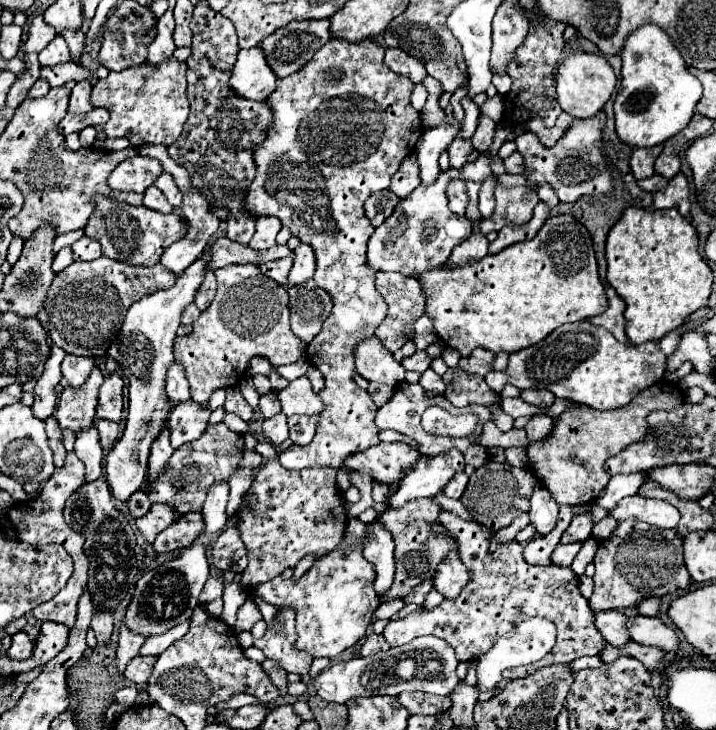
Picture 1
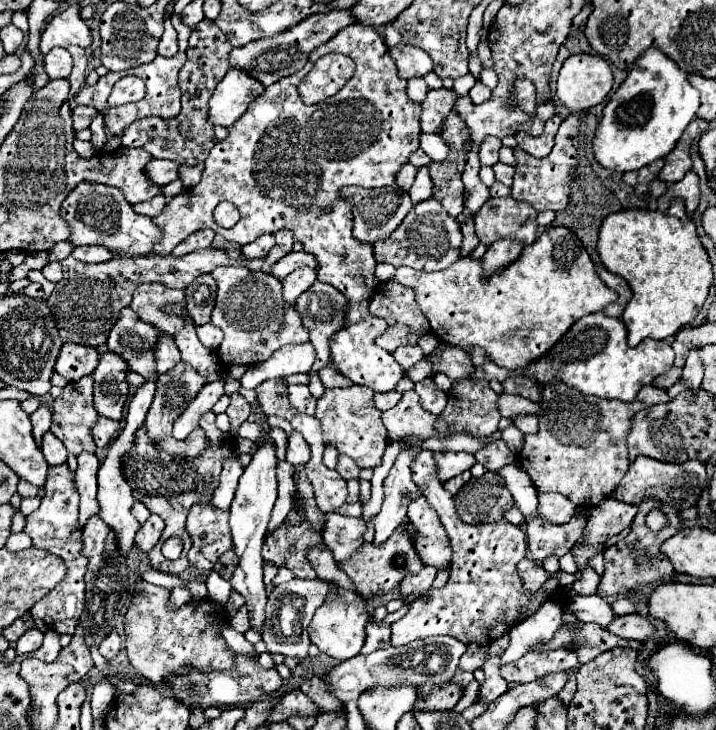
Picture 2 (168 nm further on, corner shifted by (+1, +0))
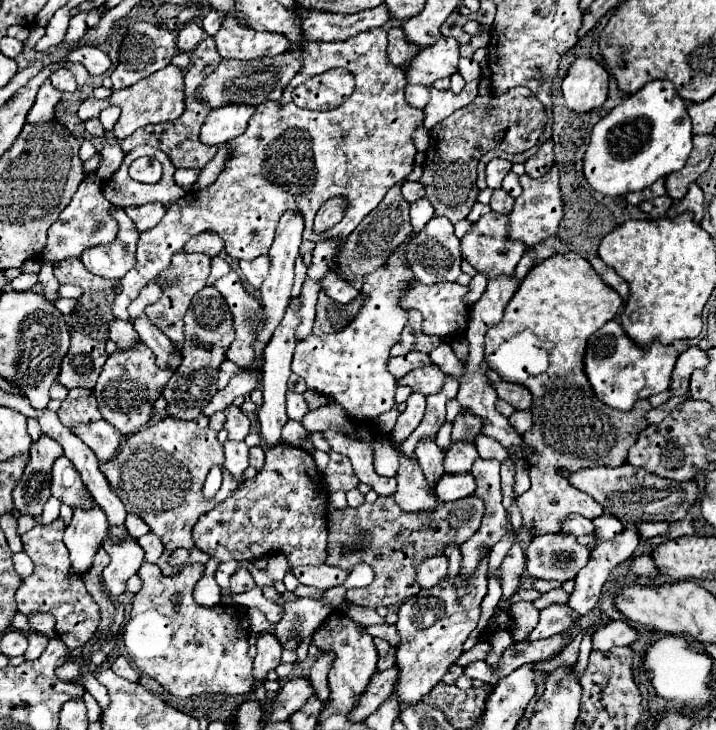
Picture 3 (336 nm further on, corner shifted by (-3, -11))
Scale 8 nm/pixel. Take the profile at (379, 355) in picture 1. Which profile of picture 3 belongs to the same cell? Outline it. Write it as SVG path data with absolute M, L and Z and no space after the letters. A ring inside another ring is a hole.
M421 198L409 204L411 216L411 234L399 244L385 262L385 272L371 272L363 278L363 296L365 304L349 326L341 332L307 336L297 340L291 371L307 382L307 388L333 398L341 404L355 420L373 422L379 414L389 412L395 406L395 378L387 372L389 350L399 342L401 330L407 324L407 310L399 306L403 294L417 282L409 262L405 260L405 248L413 234L421 232L425 224L435 216L433 206L427 198Z

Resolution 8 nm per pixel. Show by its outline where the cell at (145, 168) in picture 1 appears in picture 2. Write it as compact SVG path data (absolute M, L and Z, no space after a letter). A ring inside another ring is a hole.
M151 159L145 165L145 175L149 177L149 181L153 181L155 185L167 185L169 181L177 179L177 169L179 165L175 161L167 161L167 159Z

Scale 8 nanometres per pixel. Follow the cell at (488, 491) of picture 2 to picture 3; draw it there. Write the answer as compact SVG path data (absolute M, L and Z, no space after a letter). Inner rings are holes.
M467 496L455 502L437 504L435 510L423 510L423 512L403 512L393 498L377 498L373 504L361 504L359 508L343 508L333 510L327 522L329 530L329 544L327 544L327 564L339 566L347 572L351 572L359 562L367 562L375 578L365 588L353 588L345 592L345 600L351 604L377 608L377 606L391 606L391 604L403 604L407 598L415 596L421 588L415 582L415 570L425 556L433 556L433 552L443 552L443 544L457 542L463 544L473 536L473 532L479 530L481 518L483 518L483 500L477 496ZM364 532L369 536L369 544L365 548L356 551L353 548L347 556L339 554L339 545L348 543L353 546L353 541Z

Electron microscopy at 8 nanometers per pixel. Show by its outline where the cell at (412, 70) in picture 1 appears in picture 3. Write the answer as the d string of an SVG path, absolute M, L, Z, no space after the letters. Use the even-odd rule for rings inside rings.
M441 36L433 46L421 50L407 70L409 84L429 86L439 78L449 78L457 72L459 42L455 38Z

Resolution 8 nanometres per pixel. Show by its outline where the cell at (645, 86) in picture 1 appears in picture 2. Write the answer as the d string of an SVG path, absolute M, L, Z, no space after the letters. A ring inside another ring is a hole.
M645 49L631 65L629 75L609 99L593 139L595 159L613 171L625 173L665 157L699 109L699 93L677 63L661 49Z

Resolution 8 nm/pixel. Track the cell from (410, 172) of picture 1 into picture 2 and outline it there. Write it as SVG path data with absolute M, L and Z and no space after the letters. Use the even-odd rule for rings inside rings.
M405 163L405 165L399 169L399 173L397 173L397 185L399 185L401 189L409 191L411 185L413 185L413 181L415 181L415 173L417 173L417 167L411 165L411 163Z

